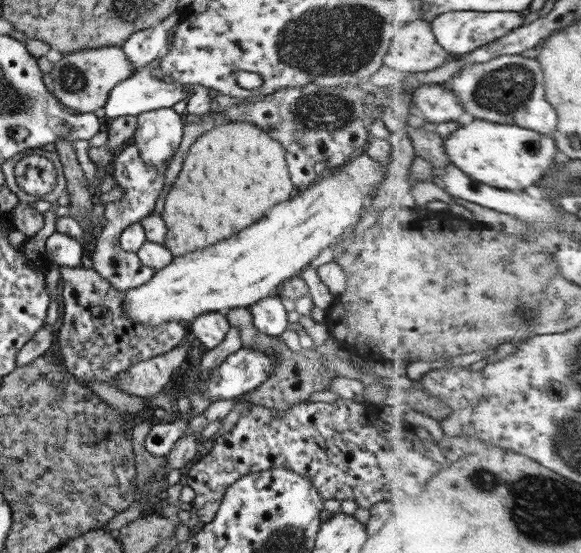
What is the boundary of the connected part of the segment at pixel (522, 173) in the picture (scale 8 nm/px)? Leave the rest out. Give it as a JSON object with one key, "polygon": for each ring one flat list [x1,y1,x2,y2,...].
{"polygon":[[471,118,445,140,445,155,472,179,506,190,532,190,553,165,559,147,553,136,526,129]]}

